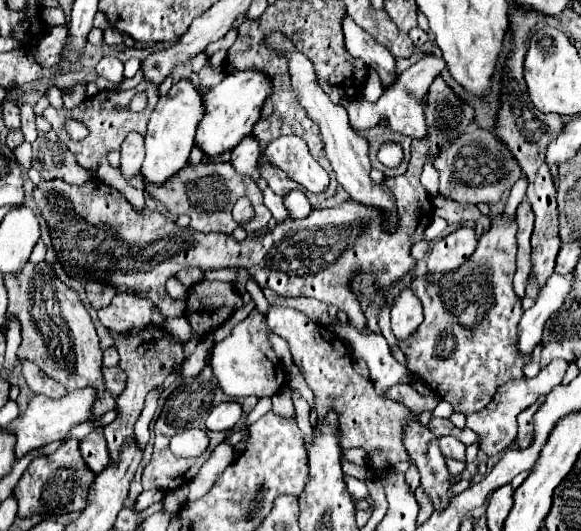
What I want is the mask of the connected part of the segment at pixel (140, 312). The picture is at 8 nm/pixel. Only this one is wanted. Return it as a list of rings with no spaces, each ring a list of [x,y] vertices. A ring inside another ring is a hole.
[[[116,294],[108,308],[98,310],[98,318],[106,328],[126,332],[132,328],[152,326],[154,312],[156,306],[150,300],[140,300],[132,294]]]

